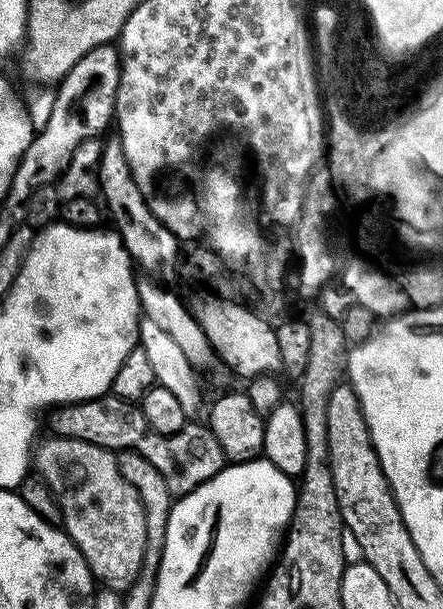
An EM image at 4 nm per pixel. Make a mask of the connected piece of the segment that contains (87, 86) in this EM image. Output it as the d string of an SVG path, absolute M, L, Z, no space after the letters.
M114 45L94 46L89 53L81 56L77 64L58 83L55 103L47 123L36 133L29 151L30 161L35 161L36 187L42 188L58 183L72 169L75 149L82 142L95 138L107 125L112 125L117 114L119 78L121 75L121 54Z

